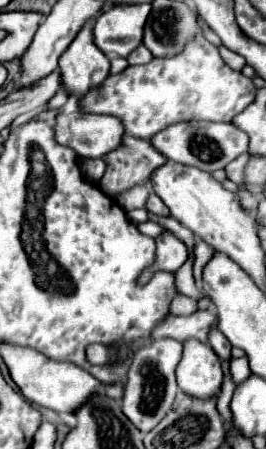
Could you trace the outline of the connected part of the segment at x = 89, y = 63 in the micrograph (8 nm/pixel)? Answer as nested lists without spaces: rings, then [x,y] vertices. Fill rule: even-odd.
[[[88,19],[78,31],[76,39],[60,57],[62,87],[76,99],[84,97],[92,87],[102,83],[110,73],[108,57],[94,45],[94,27],[96,19]]]

